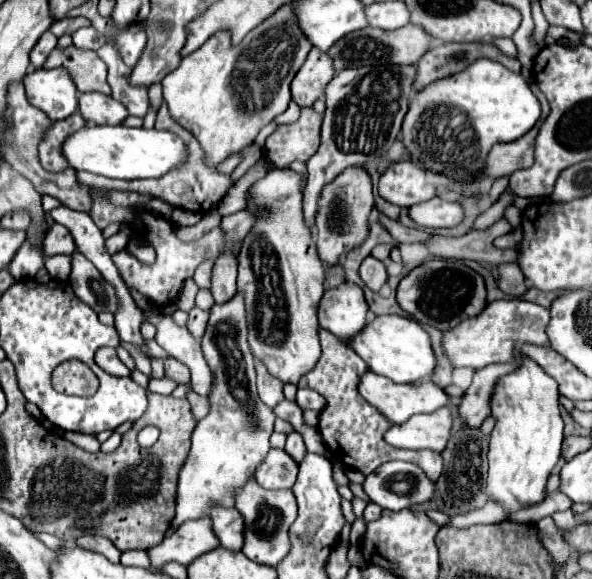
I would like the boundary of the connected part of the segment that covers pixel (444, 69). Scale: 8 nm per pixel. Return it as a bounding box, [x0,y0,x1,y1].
[413,44,521,92]

